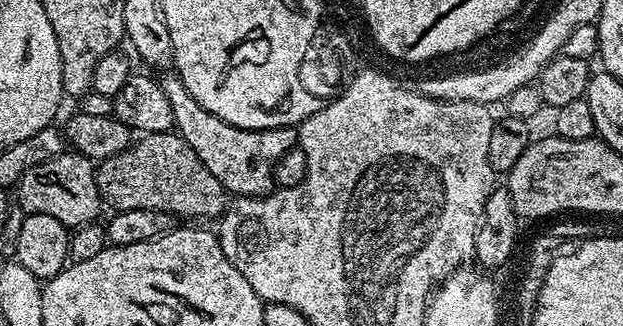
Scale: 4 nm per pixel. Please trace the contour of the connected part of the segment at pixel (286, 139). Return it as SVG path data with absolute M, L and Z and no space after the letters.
M167 76L162 79L165 96L173 104L175 117L174 129L180 138L197 152L201 164L221 180L223 189L228 195L240 198L261 198L271 193L275 183L275 166L286 153L297 146L297 130L294 126L282 126L272 130L246 130L233 124L225 124L221 116L205 112L185 88L178 76Z

